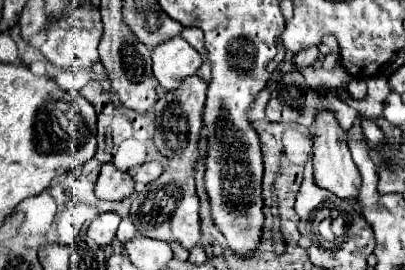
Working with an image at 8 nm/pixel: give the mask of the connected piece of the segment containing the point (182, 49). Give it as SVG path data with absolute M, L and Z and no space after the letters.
M170 38L152 52L152 70L160 86L168 92L178 90L182 80L194 76L202 66L200 54L182 38Z

